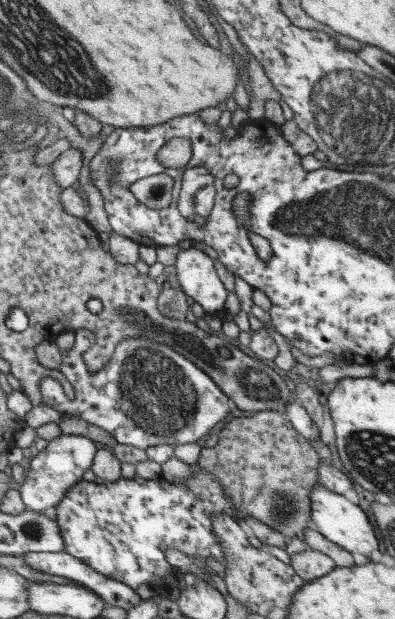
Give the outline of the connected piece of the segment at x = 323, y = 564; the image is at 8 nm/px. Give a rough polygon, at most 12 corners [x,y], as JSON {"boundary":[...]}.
{"boundary":[[309,548],[292,554],[290,565],[305,583],[336,567]]}

